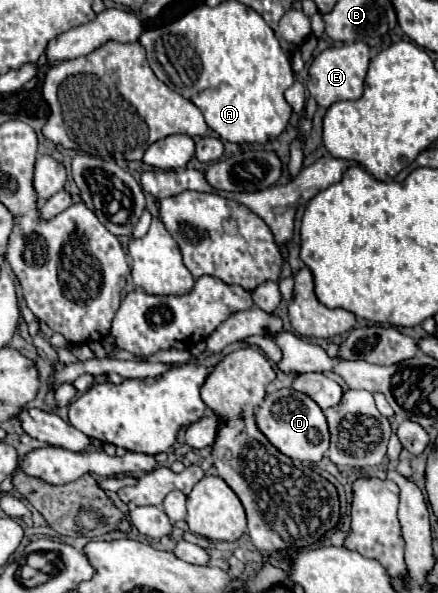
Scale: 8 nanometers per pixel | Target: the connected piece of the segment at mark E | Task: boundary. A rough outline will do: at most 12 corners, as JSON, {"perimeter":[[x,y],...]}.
{"perimeter":[[329,47],[309,67],[321,107],[363,95],[369,47]]}

